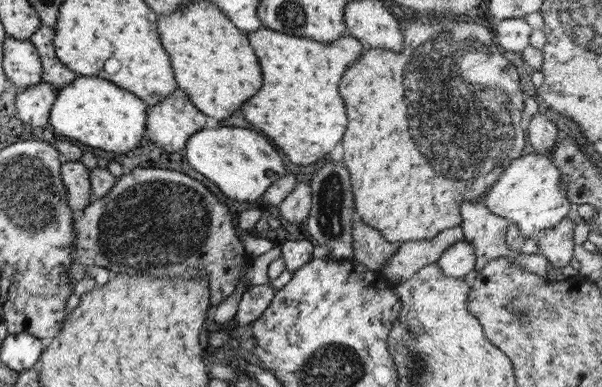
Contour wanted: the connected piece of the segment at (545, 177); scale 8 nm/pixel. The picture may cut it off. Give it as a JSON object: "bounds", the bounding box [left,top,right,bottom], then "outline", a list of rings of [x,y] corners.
{"bounds":[482,145,573,240],"outline":[[[531,145],[526,155],[511,161],[482,198],[484,205],[496,215],[517,225],[521,236],[535,240],[538,230],[551,228],[561,219],[572,216],[573,207],[566,193],[559,189],[559,169],[542,154],[533,153]]]}

